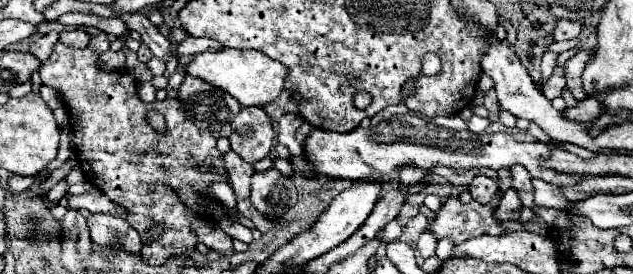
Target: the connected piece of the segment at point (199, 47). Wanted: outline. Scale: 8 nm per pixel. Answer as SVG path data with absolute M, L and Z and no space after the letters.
M185 37L179 45L177 45L177 53L179 57L183 55L195 55L195 53L203 53L207 49L221 49L221 43L213 41L213 39L197 39L197 37Z

